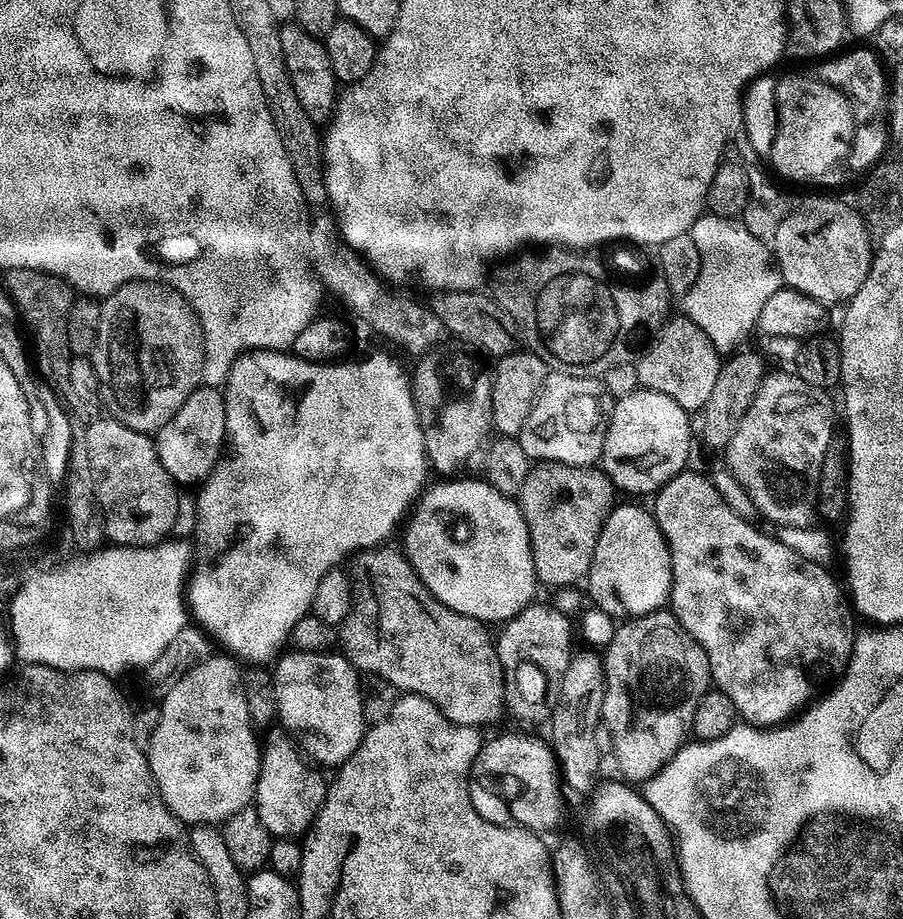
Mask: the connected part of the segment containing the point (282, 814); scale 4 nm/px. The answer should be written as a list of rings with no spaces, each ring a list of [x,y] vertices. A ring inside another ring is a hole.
[[[269,727],[267,729],[269,732],[265,736],[263,733],[262,736],[260,773],[256,783],[254,807],[262,818],[262,826],[266,826],[271,836],[300,838],[316,820],[318,810],[328,793],[328,784],[326,776],[324,780],[323,774],[320,773],[323,771],[309,763],[305,753],[298,747],[297,741],[283,727],[275,727]]]

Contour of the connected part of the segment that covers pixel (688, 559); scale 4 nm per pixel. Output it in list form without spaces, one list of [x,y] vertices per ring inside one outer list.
[[[691,470],[679,472],[679,474],[673,480],[666,482],[660,487],[659,492],[655,493],[654,501],[655,500],[656,508],[654,507],[654,515],[656,517],[656,521],[658,522],[658,526],[662,530],[662,534],[666,538],[668,549],[670,550],[670,558],[672,559],[672,595],[670,597],[670,610],[678,618],[678,622],[682,625],[682,627],[684,627],[684,629],[687,630],[687,632],[690,633],[691,636],[700,643],[702,650],[706,650],[706,658],[710,662],[710,670],[712,671],[712,684],[715,685],[715,687],[720,692],[726,694],[726,698],[730,698],[730,702],[734,702],[737,717],[739,717],[741,721],[757,726],[775,726],[777,724],[783,723],[788,717],[791,717],[793,713],[795,713],[798,709],[801,709],[813,697],[814,691],[812,692],[811,680],[812,672],[832,672],[835,670],[835,668],[837,668],[837,670],[843,669],[845,665],[847,665],[848,657],[852,655],[852,642],[854,639],[854,631],[852,632],[853,617],[850,615],[850,608],[846,603],[845,593],[842,591],[841,581],[839,579],[836,581],[835,578],[827,572],[829,569],[825,567],[825,565],[816,564],[814,561],[808,561],[800,554],[796,554],[794,550],[790,550],[789,547],[784,546],[782,542],[776,540],[775,535],[768,533],[767,536],[766,533],[759,532],[759,530],[751,524],[753,522],[751,519],[739,516],[738,513],[732,509],[732,507],[728,505],[727,502],[725,502],[725,500],[722,498],[722,494],[718,494],[718,490],[713,486],[711,479],[709,479],[705,473],[703,476],[702,473],[691,472]]]

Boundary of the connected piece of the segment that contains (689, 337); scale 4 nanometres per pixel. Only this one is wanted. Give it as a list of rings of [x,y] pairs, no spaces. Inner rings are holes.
[[[677,314],[673,320],[668,320],[655,333],[656,341],[649,346],[644,352],[644,357],[635,361],[638,370],[638,378],[641,385],[655,392],[666,394],[670,398],[674,398],[674,402],[678,402],[678,406],[682,406],[685,412],[692,414],[694,410],[703,409],[706,398],[710,398],[710,393],[714,390],[714,382],[718,379],[720,373],[720,365],[722,363],[721,353],[710,342],[710,338],[706,338],[706,334],[702,334],[702,330],[698,330],[698,326],[694,326],[694,322],[689,316]]]

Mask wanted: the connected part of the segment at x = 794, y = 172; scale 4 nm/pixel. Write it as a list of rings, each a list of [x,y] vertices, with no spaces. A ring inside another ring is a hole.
[[[780,76],[776,81],[776,104],[777,132],[774,134],[770,160],[778,175],[788,180],[816,182],[822,174],[835,169],[845,159],[858,121],[852,116],[850,102],[837,88],[832,88],[819,78],[811,80],[808,76]]]

